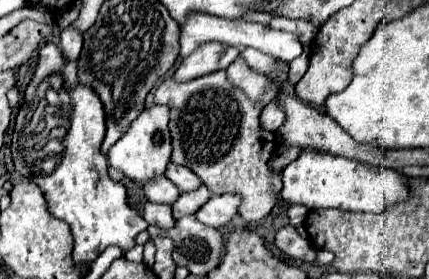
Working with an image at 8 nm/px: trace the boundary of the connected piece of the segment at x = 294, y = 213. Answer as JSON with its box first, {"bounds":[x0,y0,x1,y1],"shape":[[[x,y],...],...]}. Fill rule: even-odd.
{"bounds":[287,205,309,226],"shape":[[[292,205],[287,210],[287,215],[290,220],[290,224],[293,226],[303,225],[306,217],[309,213],[309,209],[303,205]]]}

